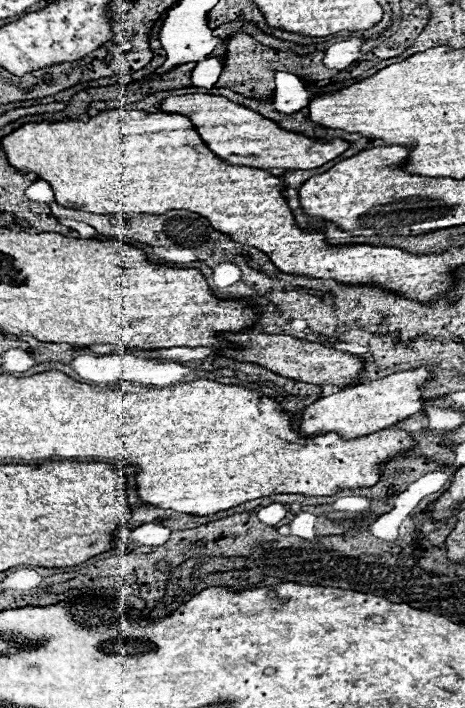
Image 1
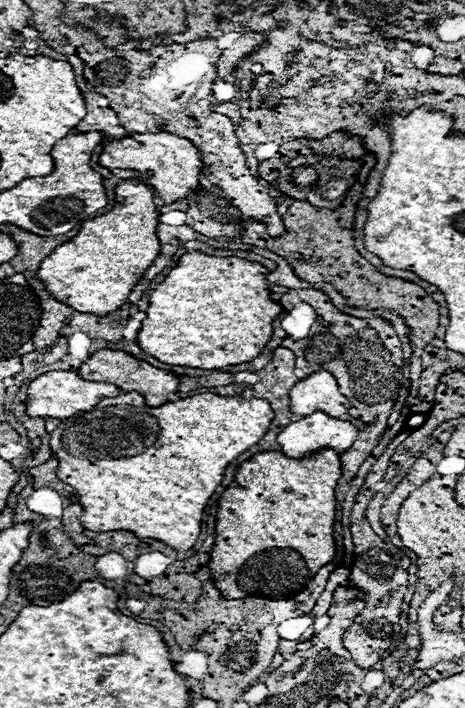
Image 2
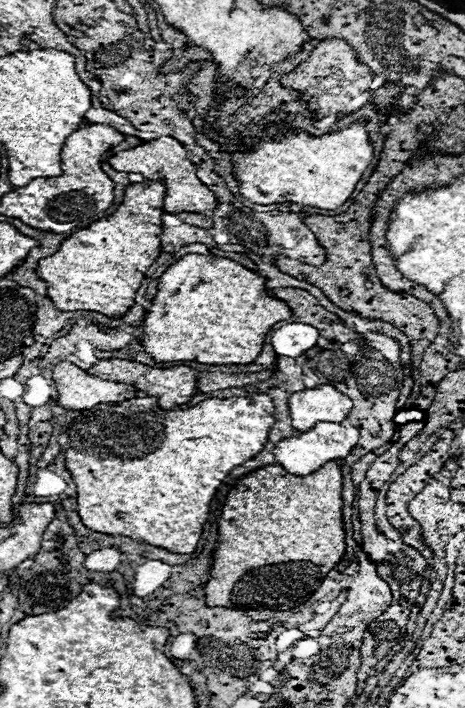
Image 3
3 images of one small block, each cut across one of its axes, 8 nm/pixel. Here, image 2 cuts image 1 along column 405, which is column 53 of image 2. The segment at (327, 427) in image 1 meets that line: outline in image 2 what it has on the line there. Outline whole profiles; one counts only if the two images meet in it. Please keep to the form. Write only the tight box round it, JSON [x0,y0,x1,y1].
[26,370,120,420]

